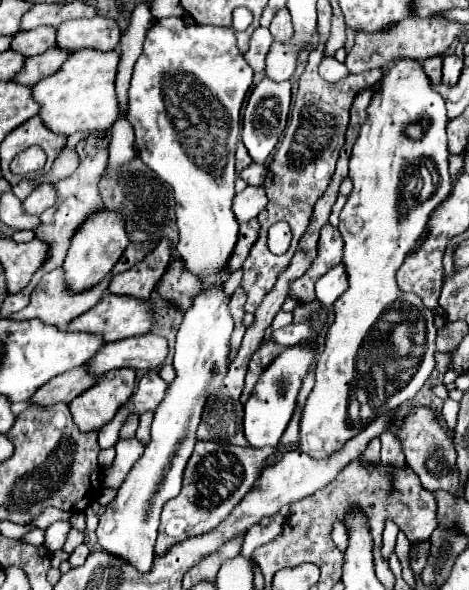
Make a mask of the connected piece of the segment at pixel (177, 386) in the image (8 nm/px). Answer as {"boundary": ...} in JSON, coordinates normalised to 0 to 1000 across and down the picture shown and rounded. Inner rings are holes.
{"boundary":[[[354,29],[328,36],[307,66],[303,93],[294,97],[277,137],[277,192],[273,205],[290,222],[290,249],[299,269],[371,324],[371,358],[380,368],[384,405],[375,425],[392,442],[397,456],[414,459],[435,486],[414,503],[414,517],[392,531],[392,544],[375,575],[371,625],[375,642],[358,653],[350,680],[337,686],[324,714],[324,747],[311,758],[303,778],[281,792],[264,822],[252,829],[247,842],[230,853],[226,866],[213,873],[205,897],[209,920],[222,934],[243,937],[294,968],[311,971],[324,961],[328,947],[328,917],[341,890],[341,866],[350,853],[384,836],[388,802],[405,778],[405,768],[418,751],[418,724],[443,669],[461,666],[482,629],[486,629],[486,595],[490,568],[499,544],[486,527],[486,503],[478,500],[478,480],[486,476],[482,446],[507,408],[507,375],[495,361],[499,337],[499,256],[512,229],[512,181],[525,164],[525,154],[537,144],[537,117],[520,103],[516,90],[503,80],[503,63],[495,46],[456,46],[456,42],[409,42],[397,46],[384,29]]]}

